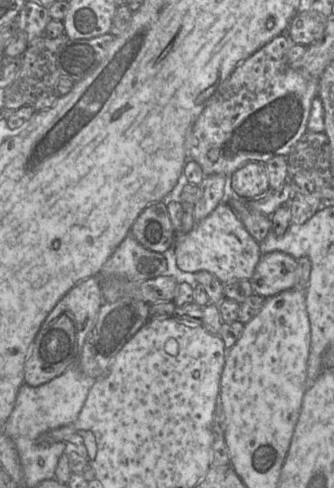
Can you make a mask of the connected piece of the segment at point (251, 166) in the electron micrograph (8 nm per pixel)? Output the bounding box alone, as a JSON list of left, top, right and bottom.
[229,162,270,198]

